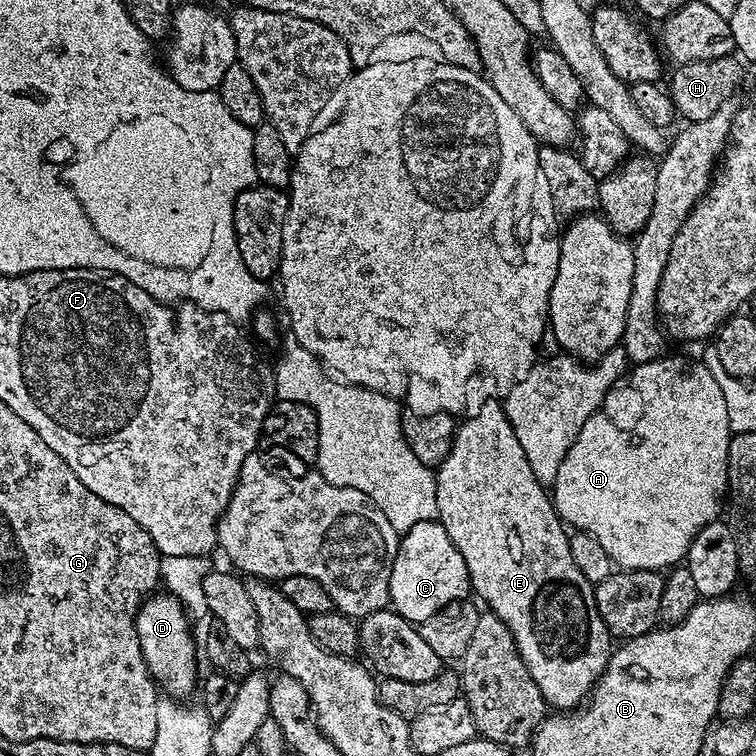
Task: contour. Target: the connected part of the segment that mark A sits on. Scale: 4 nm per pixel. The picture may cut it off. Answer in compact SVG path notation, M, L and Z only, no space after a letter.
M668 354L658 360L637 364L625 372L613 388L608 389L606 398L600 403L600 408L588 419L586 426L582 426L574 446L570 446L562 466L559 467L556 481L551 487L552 505L556 507L556 513L569 529L582 532L585 536L593 536L598 546L606 550L606 554L617 569L634 571L671 569L687 557L690 542L698 532L711 520L721 515L728 490L728 447L733 435L722 386L718 386L707 363L699 364L696 360L683 360L680 356Z

